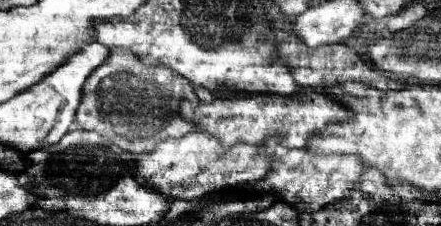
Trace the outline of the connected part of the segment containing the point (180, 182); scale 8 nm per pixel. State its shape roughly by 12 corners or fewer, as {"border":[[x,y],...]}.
{"border":[[197,129],[139,155],[133,177],[169,199],[259,181],[257,145]]}

